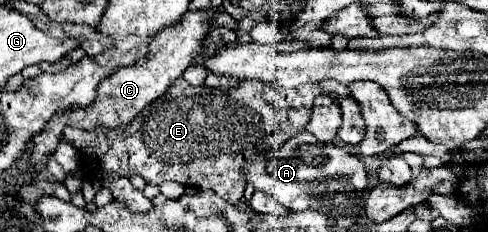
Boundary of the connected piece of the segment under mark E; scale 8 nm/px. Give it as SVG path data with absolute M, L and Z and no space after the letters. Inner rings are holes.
M180 77L170 85L170 99L154 101L132 123L116 129L98 125L92 131L64 127L64 137L74 145L98 151L102 163L80 163L92 181L102 169L126 177L138 173L154 185L176 181L216 191L222 199L238 203L246 189L240 173L242 163L256 153L280 147L298 131L304 131L314 93L322 93L320 83L312 83L310 91L310 83L294 89L276 89L266 83L246 81L236 89L222 91L206 85L194 87Z

